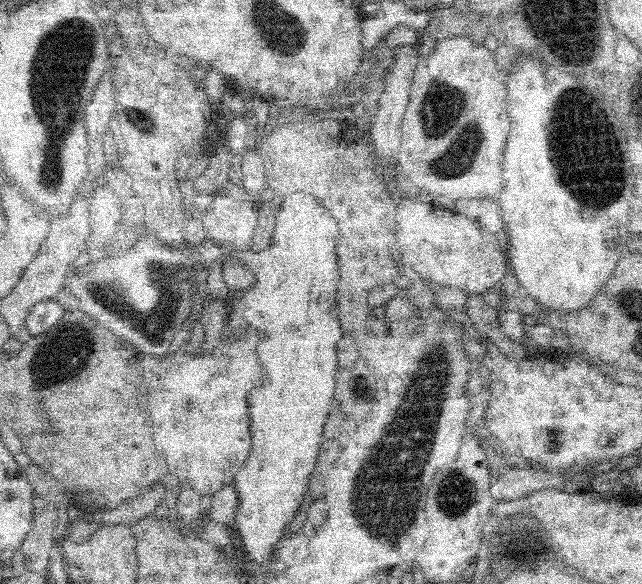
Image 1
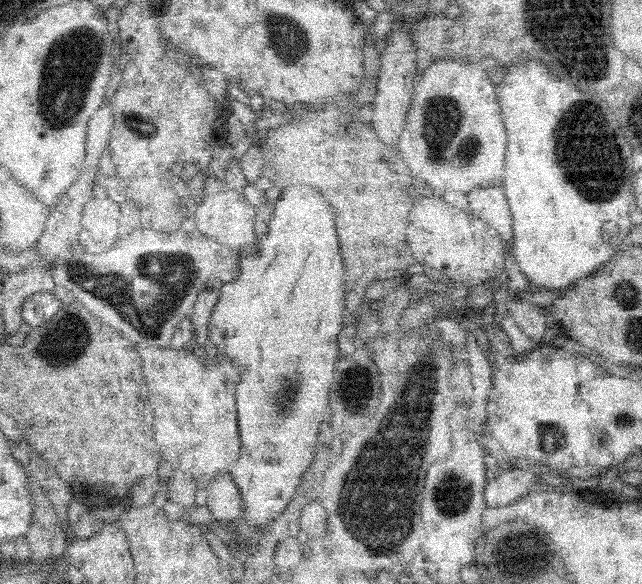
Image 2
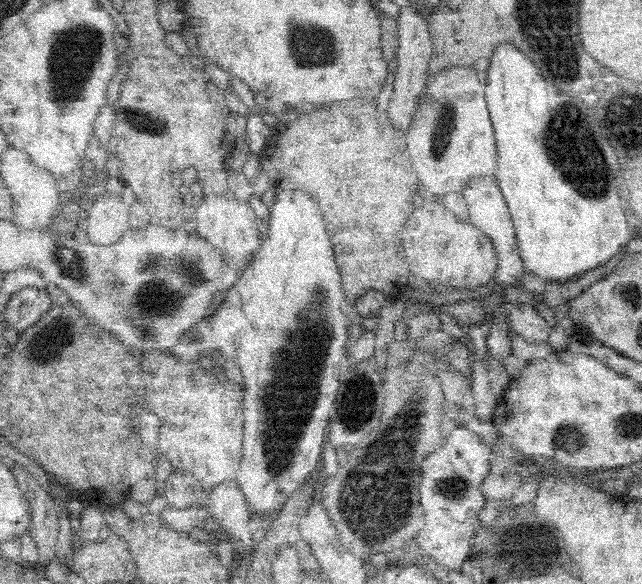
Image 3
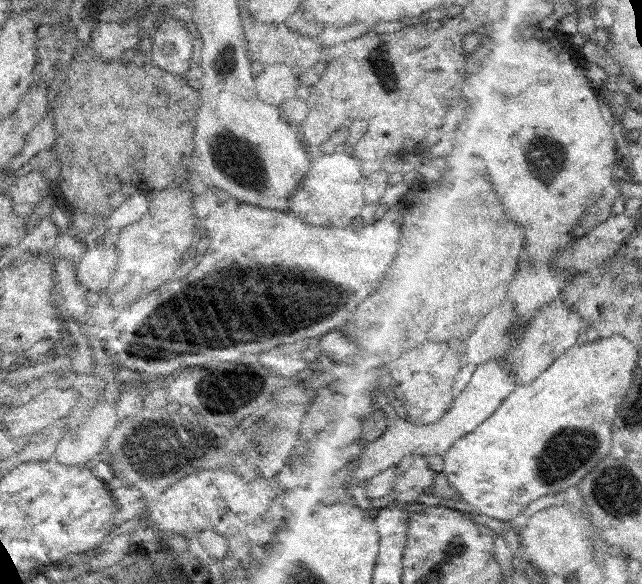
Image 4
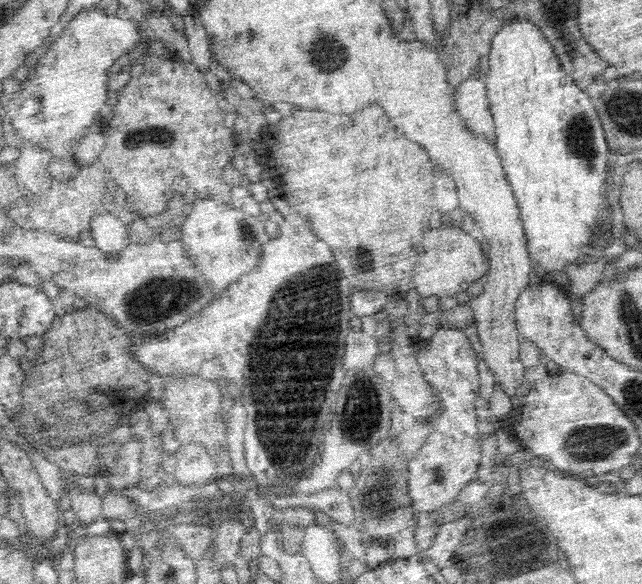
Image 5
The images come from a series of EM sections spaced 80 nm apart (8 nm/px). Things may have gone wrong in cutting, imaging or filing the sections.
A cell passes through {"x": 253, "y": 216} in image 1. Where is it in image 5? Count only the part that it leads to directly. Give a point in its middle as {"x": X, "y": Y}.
{"x": 223, "y": 241}

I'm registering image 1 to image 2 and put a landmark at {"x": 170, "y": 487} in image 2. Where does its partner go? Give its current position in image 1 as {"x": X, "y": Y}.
{"x": 175, "y": 492}

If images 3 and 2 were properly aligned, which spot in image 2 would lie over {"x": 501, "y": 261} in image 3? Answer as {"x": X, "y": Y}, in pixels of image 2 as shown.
{"x": 503, "y": 258}

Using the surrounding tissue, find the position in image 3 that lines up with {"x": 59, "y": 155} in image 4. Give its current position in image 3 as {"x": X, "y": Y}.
{"x": 74, "y": 475}

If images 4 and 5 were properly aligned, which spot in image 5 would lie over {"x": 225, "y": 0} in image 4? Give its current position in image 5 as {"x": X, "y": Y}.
{"x": 7, "y": 233}

